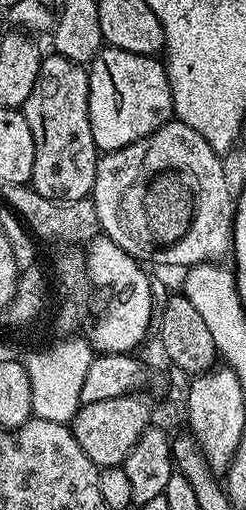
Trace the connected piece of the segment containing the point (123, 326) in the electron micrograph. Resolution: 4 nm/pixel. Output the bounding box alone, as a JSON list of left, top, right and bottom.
[86,236,151,354]

